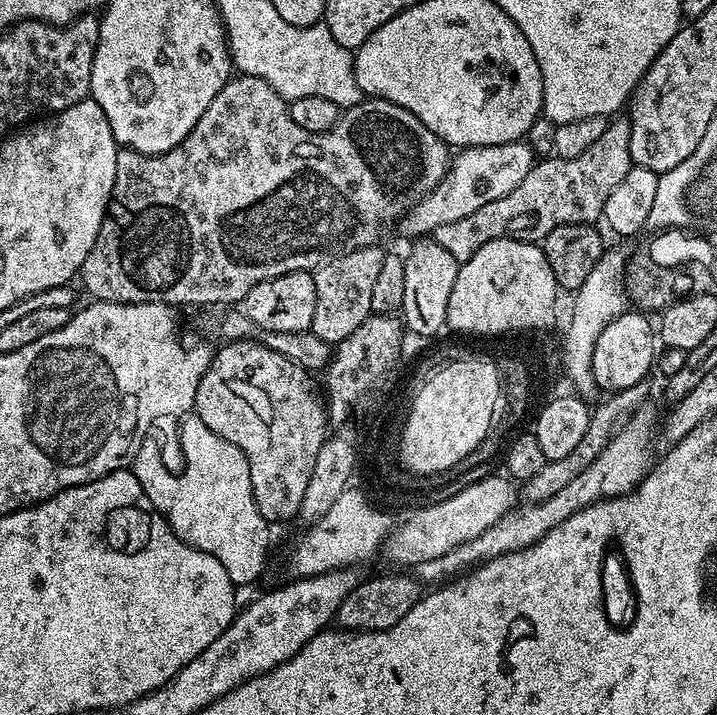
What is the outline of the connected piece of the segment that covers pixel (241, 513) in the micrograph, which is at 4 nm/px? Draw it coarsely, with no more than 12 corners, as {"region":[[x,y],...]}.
{"region":[[198,415],[184,469],[153,442],[130,471],[186,543],[233,584],[268,560],[270,522],[246,454]]}

